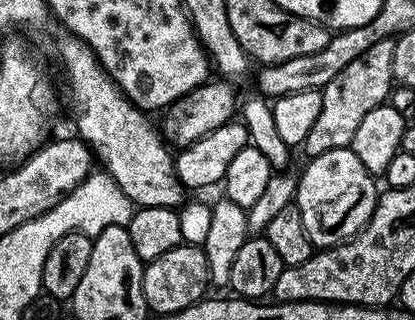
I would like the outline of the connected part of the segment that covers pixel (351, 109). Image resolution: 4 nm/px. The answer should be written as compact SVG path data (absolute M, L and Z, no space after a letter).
M392 37L375 43L363 55L352 61L348 67L343 67L331 83L327 83L321 90L323 111L319 111L319 119L315 119L315 127L307 135L303 146L304 152L309 152L310 158L323 155L327 151L348 149L355 139L355 131L367 111L375 111L375 107L386 104L389 94L395 88L391 62L395 56L395 40Z

